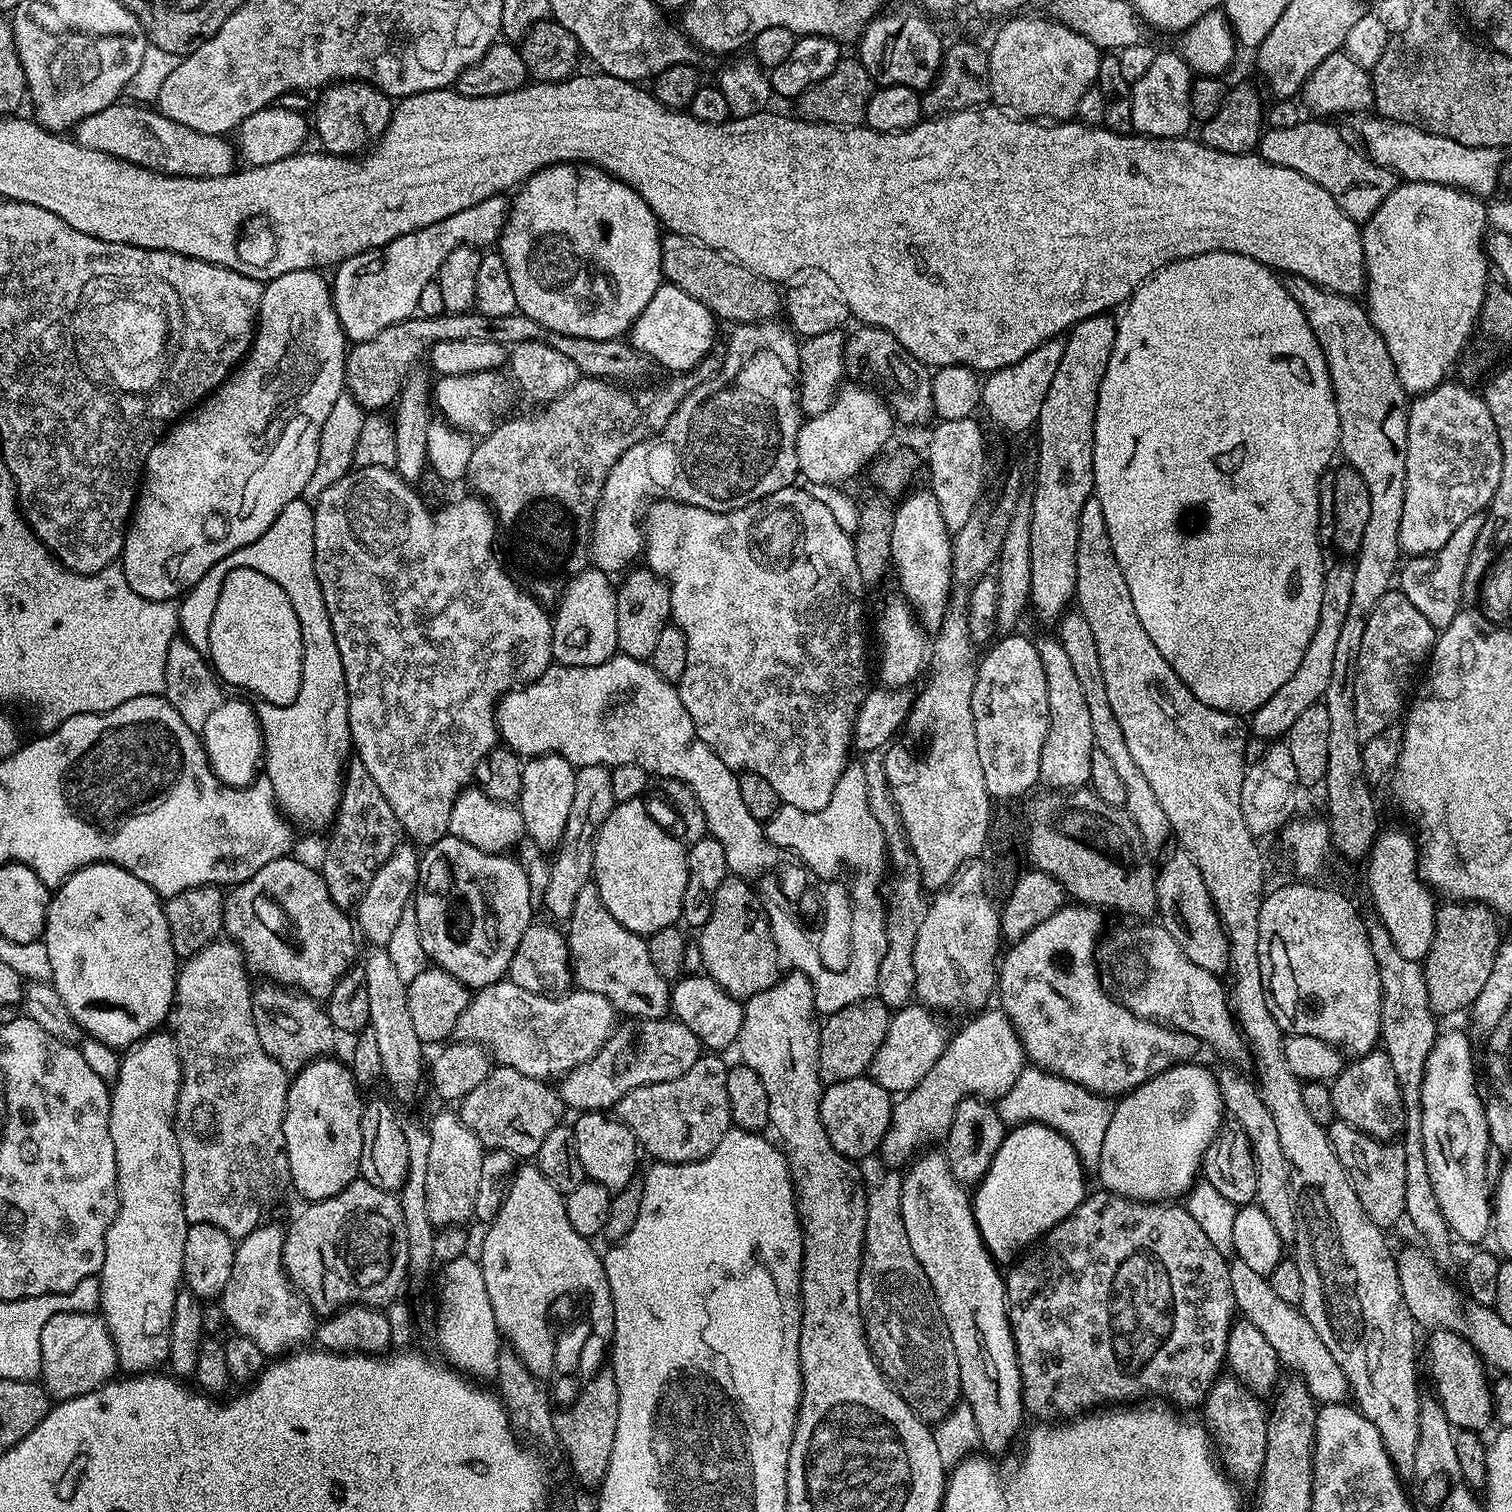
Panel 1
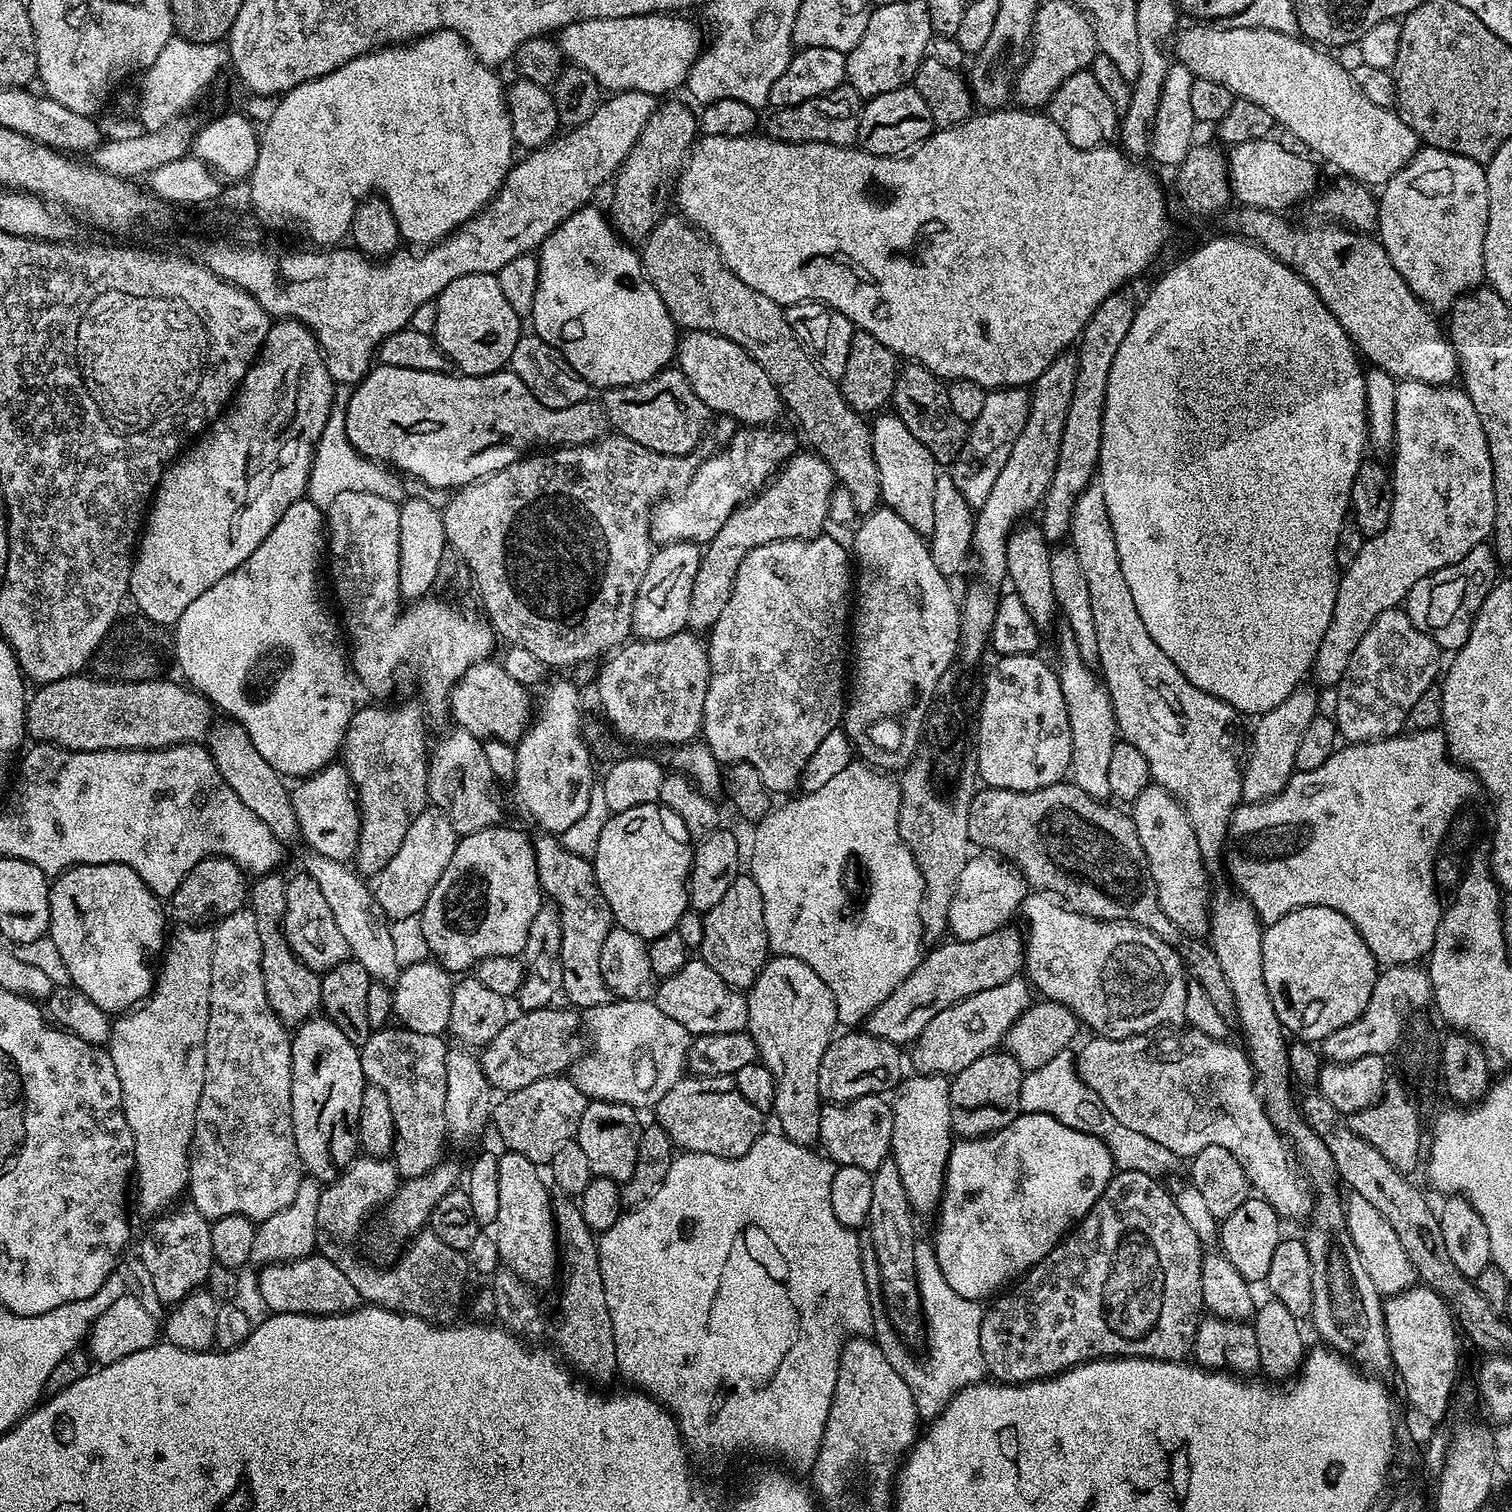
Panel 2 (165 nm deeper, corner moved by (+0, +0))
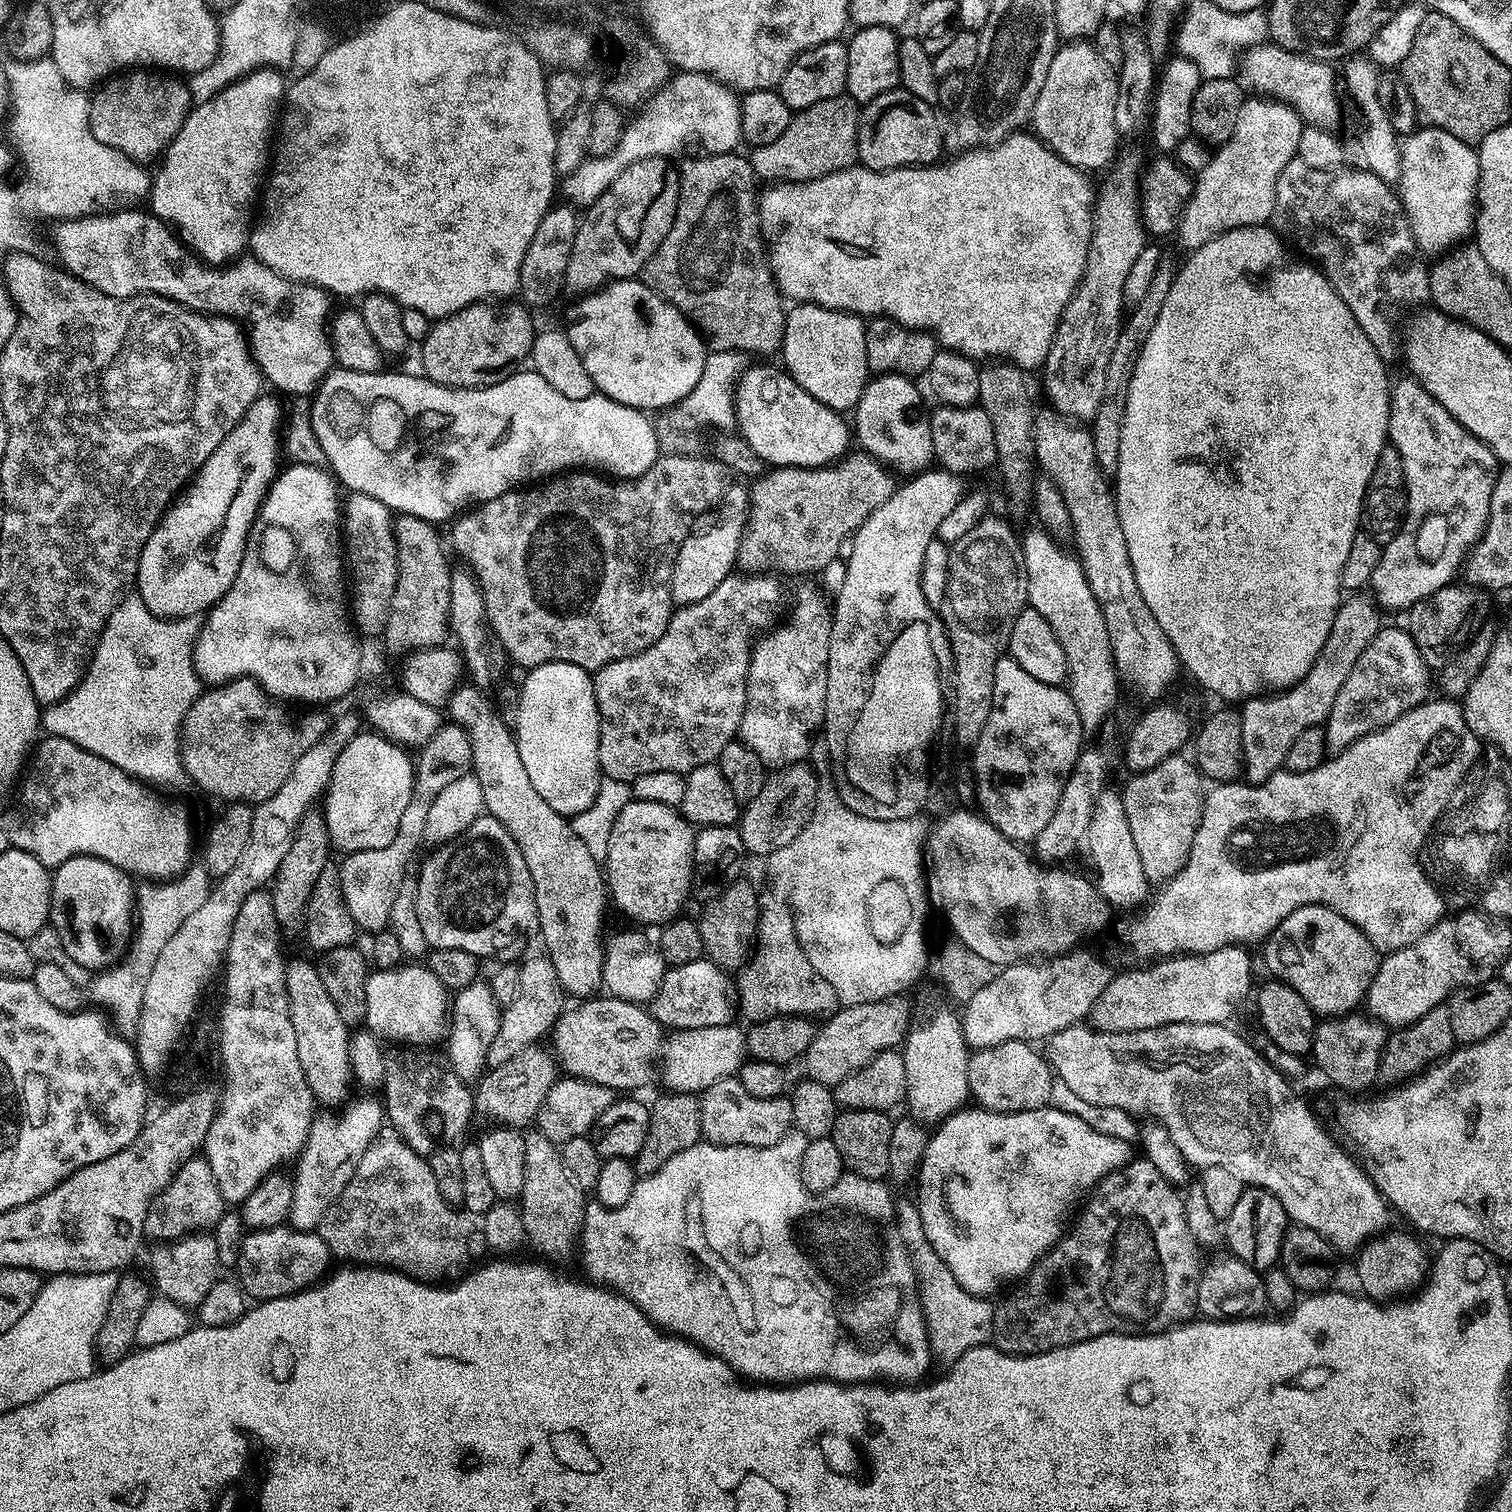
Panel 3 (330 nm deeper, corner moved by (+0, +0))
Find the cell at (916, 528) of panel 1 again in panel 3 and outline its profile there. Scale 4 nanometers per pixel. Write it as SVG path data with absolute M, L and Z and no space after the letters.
M877 375L869 379L854 409L854 436L860 439L859 447L896 474L919 474L934 460L928 421L930 414L926 408L924 410L925 393L920 393L916 384L915 379L906 376Z

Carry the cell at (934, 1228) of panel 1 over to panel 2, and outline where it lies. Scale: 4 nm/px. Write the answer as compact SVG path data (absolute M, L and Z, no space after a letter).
M912 1074L895 1089L896 1100L891 1101L892 1117L894 1118L894 1130L892 1131L892 1151L890 1158L898 1166L898 1172L902 1174L902 1184L906 1190L908 1205L913 1213L928 1216L937 1211L944 1194L944 1175L948 1169L950 1150L954 1143L952 1131L952 1102L950 1092L952 1086L947 1076L935 1074Z

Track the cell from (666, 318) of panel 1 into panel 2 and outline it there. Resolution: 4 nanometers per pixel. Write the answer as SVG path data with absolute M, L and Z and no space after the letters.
M685 331L678 340L678 367L688 375L694 394L698 394L698 398L702 398L704 405L713 413L725 412L741 420L739 423L744 426L768 426L779 421L776 420L780 416L780 408L782 412L779 388L772 383L763 366L744 349L744 345L736 343L729 336L722 336L718 332Z

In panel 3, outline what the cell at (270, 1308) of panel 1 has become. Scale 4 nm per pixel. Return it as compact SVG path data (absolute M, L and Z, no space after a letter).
M376 1098L364 1099L368 1100L354 1101L355 1099L353 1099L343 1109L345 1112L341 1116L317 1115L313 1119L310 1134L306 1138L306 1146L300 1151L294 1164L294 1169L296 1168L296 1176L294 1175L292 1180L294 1198L290 1202L290 1214L287 1219L287 1223L298 1229L299 1232L319 1229L326 1210L330 1210L330 1206L340 1197L342 1190L350 1182L350 1178L354 1178L354 1170L358 1170L358 1162L362 1162L362 1154L368 1149L370 1142L375 1140L376 1135L380 1133L382 1125L385 1123L386 1113L383 1103Z

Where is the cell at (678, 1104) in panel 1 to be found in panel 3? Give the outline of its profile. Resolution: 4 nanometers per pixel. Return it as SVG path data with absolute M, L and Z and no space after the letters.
M729 1078L714 1082L699 1097L700 1101L700 1135L707 1143L722 1146L752 1146L765 1148L774 1146L793 1127L791 1099L754 1098L746 1094L739 1079Z

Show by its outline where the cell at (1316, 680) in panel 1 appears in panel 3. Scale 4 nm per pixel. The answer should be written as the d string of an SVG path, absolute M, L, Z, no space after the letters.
M1405 378L1391 385L1388 411L1388 440L1402 458L1408 510L1396 537L1383 545L1370 592L1381 609L1403 613L1457 579L1456 571L1459 568L1461 571L1488 524L1498 461L1496 455L1470 434L1470 430L1462 427L1417 380Z

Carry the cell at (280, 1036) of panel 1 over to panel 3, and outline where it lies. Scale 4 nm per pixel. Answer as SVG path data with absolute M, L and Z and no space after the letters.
M309 810L302 822L298 822L294 842L290 842L290 851L286 853L286 858L282 858L282 864L270 881L274 918L285 933L292 932L295 928L297 931L301 927L308 901L312 898L314 882L318 882L318 874L322 874L322 870L330 862L328 852L330 853L330 841L323 811Z

